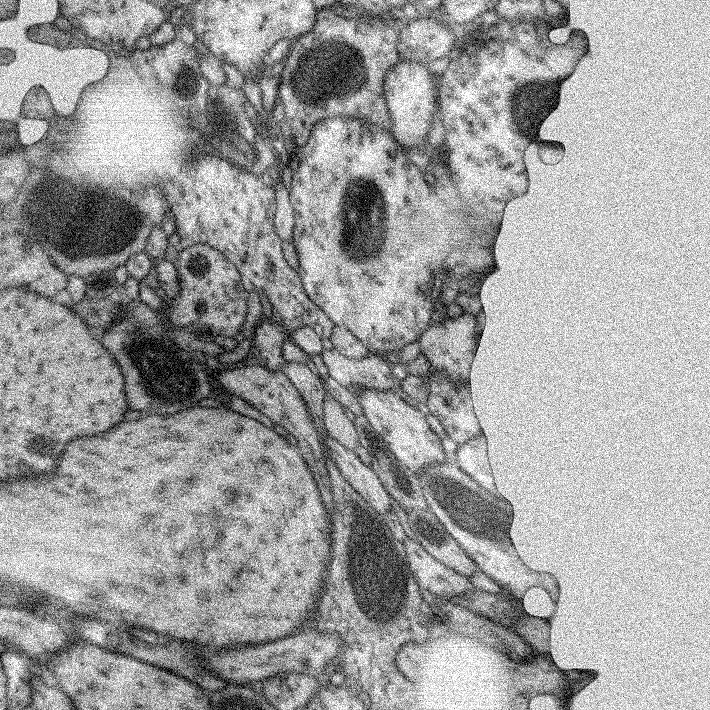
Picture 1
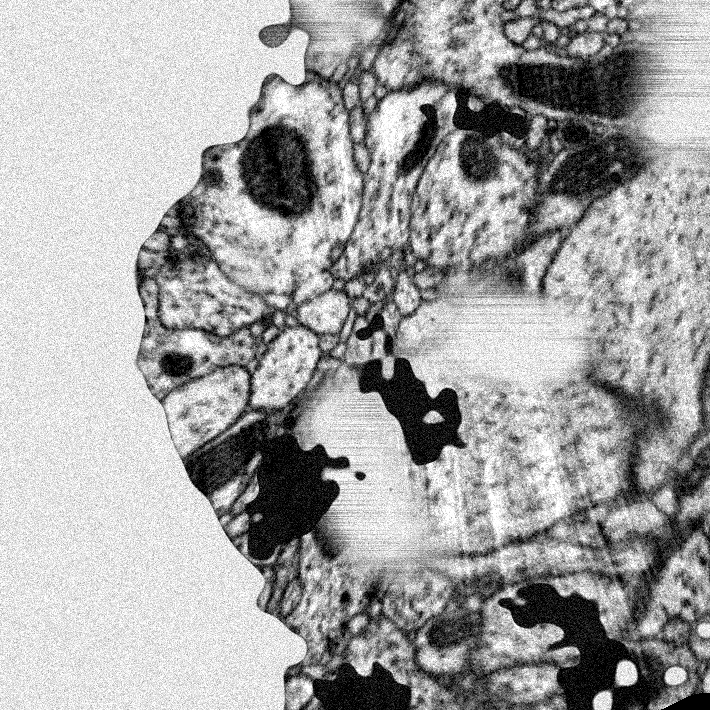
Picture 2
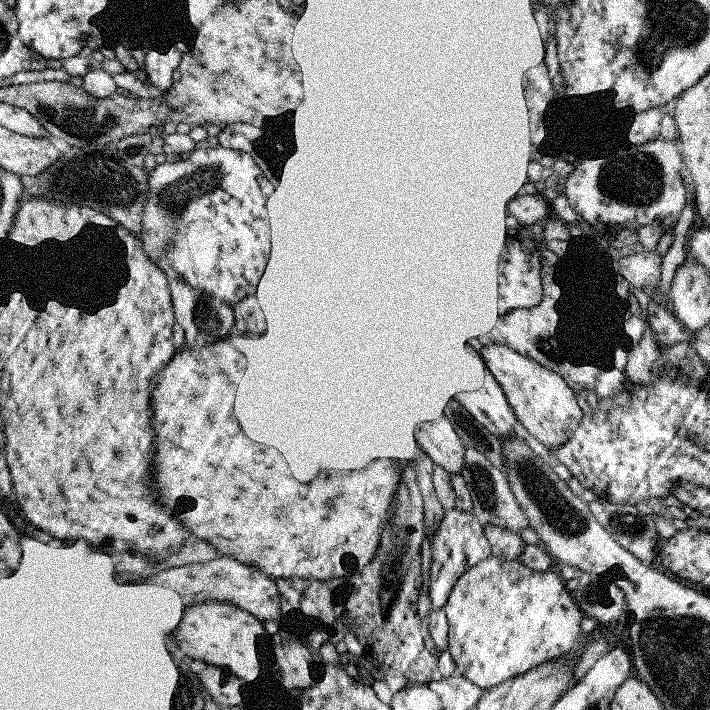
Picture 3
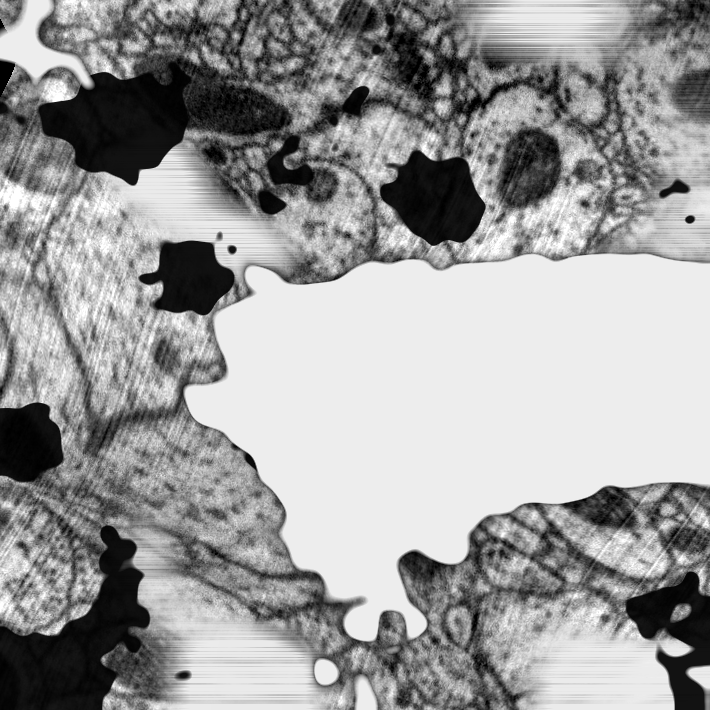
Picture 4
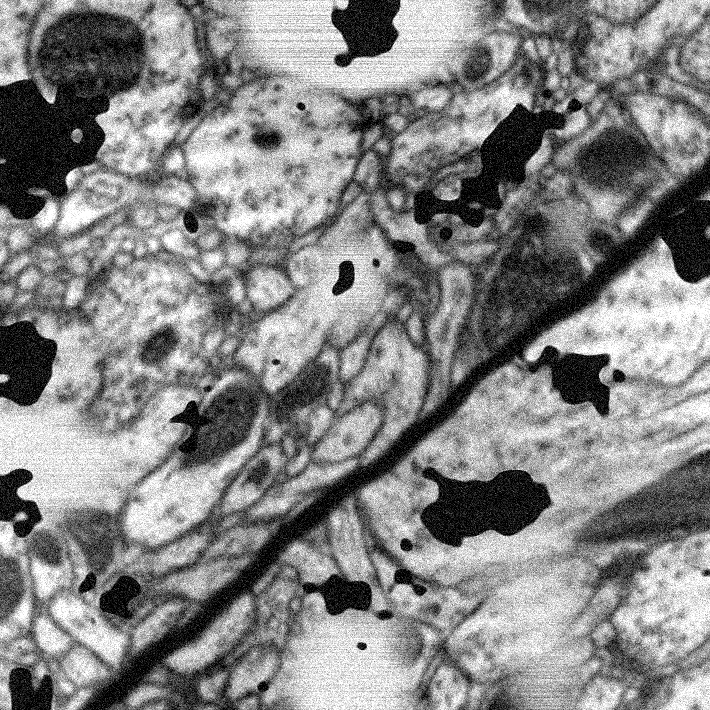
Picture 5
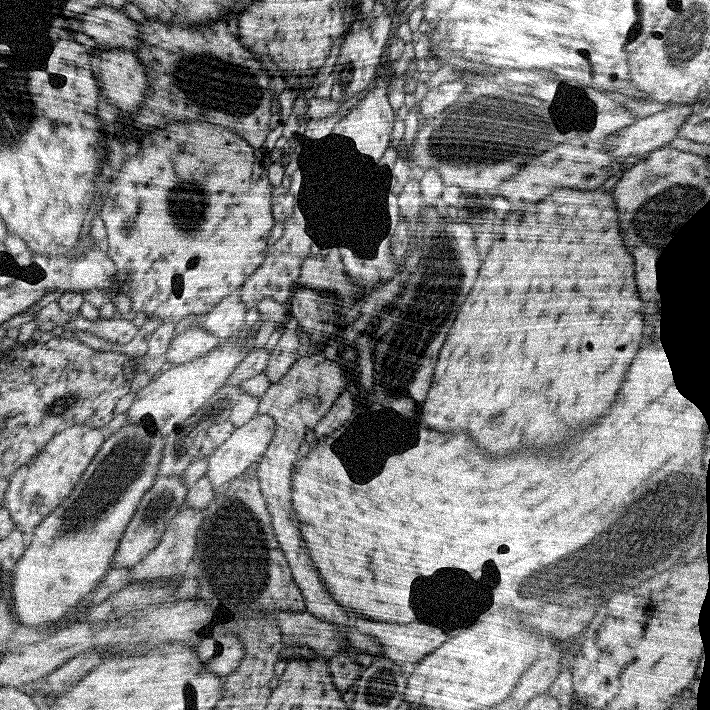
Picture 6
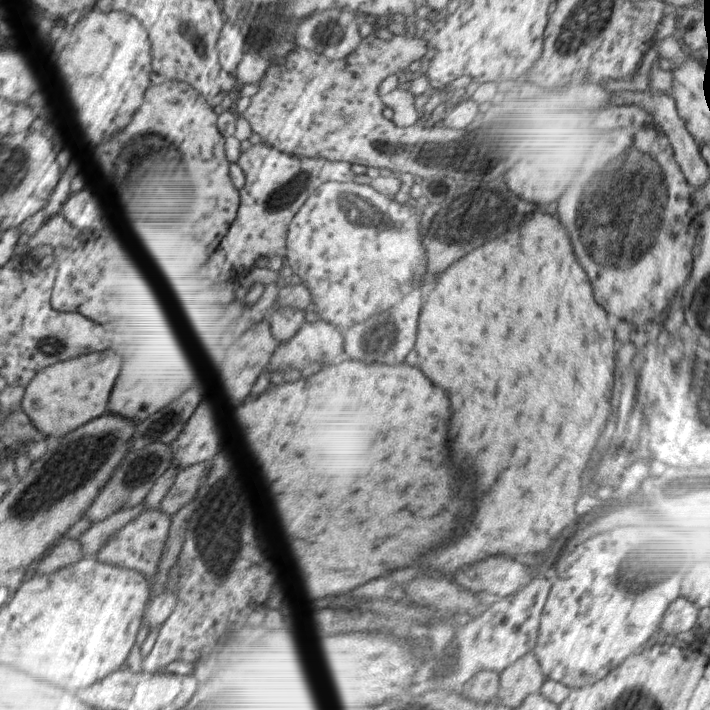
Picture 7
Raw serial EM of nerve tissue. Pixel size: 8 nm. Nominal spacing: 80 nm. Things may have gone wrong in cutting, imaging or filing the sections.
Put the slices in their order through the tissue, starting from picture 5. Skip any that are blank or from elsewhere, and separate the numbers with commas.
5, 6, 1, 4, 2, 7, 3

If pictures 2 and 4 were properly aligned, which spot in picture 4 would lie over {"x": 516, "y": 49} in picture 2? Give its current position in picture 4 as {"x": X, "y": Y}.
{"x": 274, "y": 82}

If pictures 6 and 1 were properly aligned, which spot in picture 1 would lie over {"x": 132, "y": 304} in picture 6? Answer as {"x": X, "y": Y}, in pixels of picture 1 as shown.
{"x": 425, "y": 311}

